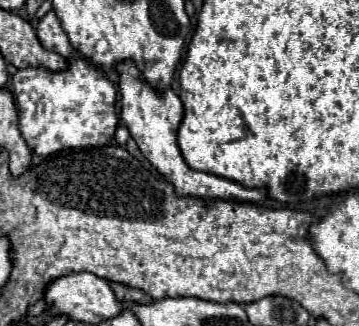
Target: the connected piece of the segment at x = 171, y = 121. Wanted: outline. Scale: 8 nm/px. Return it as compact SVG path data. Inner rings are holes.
M127 61L121 63L117 67L119 73L119 83L121 83L121 119L125 123L125 127L131 131L131 137L137 141L141 153L151 161L151 165L167 177L167 181L175 187L175 193L179 197L197 197L203 201L241 201L241 203L263 203L267 199L267 189L247 189L239 183L233 183L229 179L211 175L211 173L203 173L203 171L195 171L191 169L181 155L181 149L177 145L177 129L179 123L183 119L183 103L181 99L169 89L165 93L157 93L155 89L151 89L141 77L137 67Z

